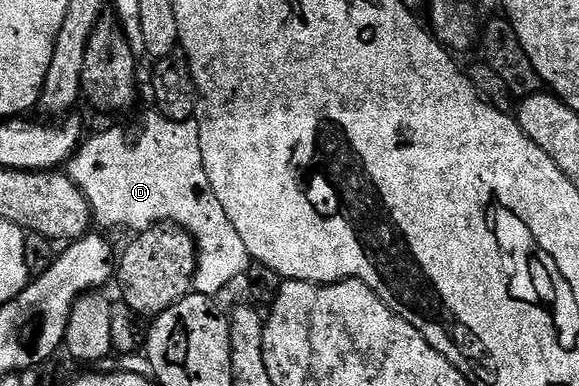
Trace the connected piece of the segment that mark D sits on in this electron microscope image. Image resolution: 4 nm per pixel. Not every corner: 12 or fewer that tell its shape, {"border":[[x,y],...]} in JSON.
{"border":[[195,119],[89,135],[66,165],[93,221],[196,239],[193,289],[250,267]]}

